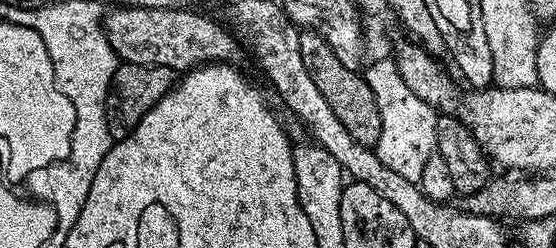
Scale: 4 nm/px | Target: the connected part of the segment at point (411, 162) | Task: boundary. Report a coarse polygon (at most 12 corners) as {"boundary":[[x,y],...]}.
{"boundary":[[396,59],[363,75],[380,118],[379,160],[420,183],[439,113],[403,82]]}

